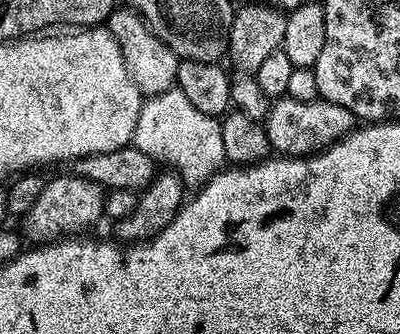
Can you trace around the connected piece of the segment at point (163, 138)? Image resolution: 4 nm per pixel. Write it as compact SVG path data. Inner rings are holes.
M173 88L141 101L131 145L152 158L156 164L165 162L163 165L176 171L185 187L199 188L205 186L226 166L220 124L219 117L198 112L182 90Z

